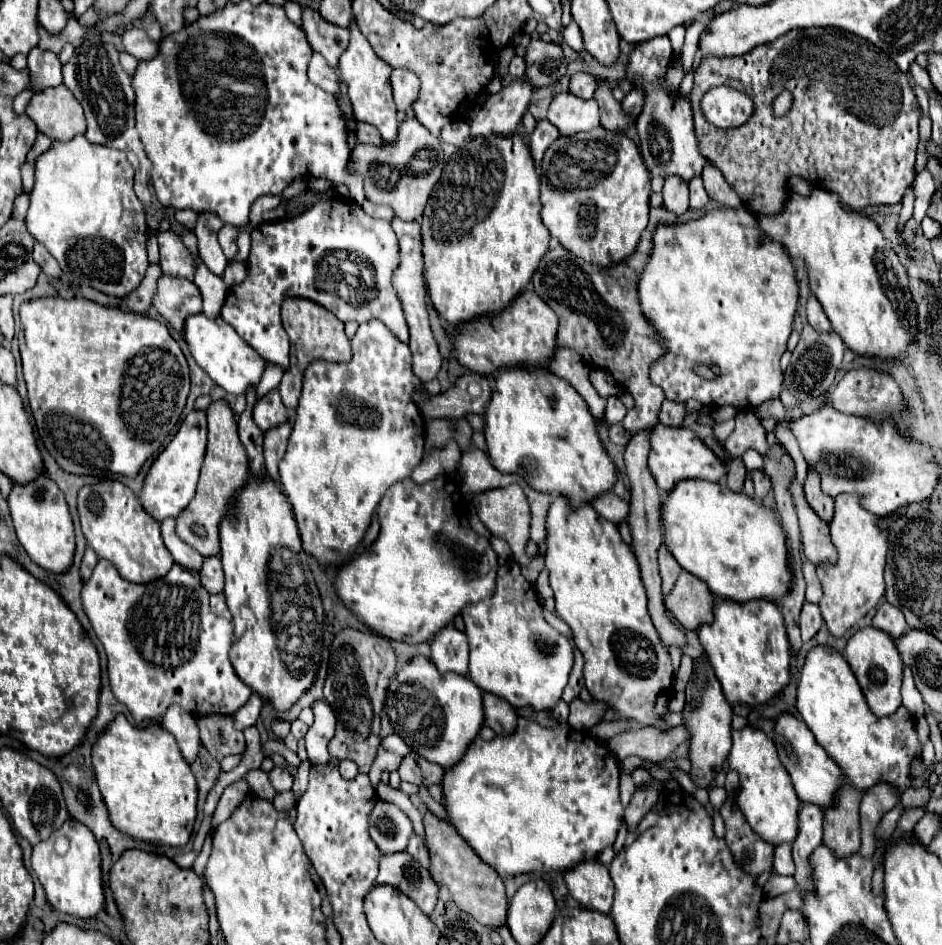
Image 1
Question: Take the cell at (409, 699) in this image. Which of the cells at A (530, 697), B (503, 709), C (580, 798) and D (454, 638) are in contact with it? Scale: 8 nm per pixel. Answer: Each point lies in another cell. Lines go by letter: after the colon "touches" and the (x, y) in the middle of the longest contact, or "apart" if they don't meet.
A: touches (475, 684)
B: touches (483, 708)
C: touches (464, 754)
D: touches (446, 671)

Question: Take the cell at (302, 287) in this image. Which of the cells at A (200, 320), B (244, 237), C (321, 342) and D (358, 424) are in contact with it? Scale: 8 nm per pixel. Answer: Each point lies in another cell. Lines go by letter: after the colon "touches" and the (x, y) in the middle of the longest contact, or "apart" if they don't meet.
A: touches (243, 339)
B: touches (250, 246)
C: touches (286, 331)
D: touches (386, 328)

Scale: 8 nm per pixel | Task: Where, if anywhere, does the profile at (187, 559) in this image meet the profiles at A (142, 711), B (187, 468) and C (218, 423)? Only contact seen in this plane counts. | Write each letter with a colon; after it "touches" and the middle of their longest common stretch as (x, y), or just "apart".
A: touches (185, 567)
B: touches (168, 517)
C: touches (186, 542)

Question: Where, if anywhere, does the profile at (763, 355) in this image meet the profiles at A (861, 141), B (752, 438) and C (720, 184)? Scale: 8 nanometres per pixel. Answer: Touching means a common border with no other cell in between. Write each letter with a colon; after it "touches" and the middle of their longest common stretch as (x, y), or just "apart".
A: touches (748, 210)
B: touches (745, 407)
C: touches (730, 207)

